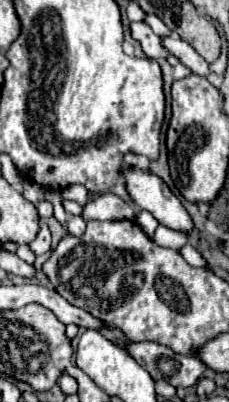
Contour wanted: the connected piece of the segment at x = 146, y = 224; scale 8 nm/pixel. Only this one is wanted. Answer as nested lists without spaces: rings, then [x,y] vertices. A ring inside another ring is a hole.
[[[140,210],[140,212],[138,212],[138,216],[136,216],[136,224],[142,228],[144,234],[146,234],[148,238],[154,238],[154,230],[156,230],[158,222],[150,212]]]

